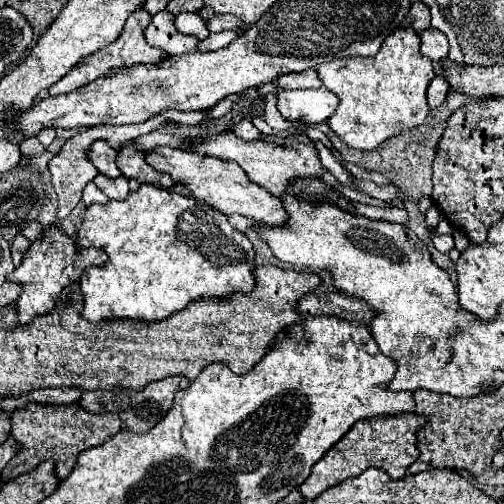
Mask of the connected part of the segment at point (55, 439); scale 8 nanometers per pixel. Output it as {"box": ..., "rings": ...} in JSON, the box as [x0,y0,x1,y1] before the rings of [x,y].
{"box":[1,402,123,482],"rings":[[[29,402],[25,408],[17,408],[11,414],[11,436],[21,444],[21,450],[17,456],[9,462],[5,470],[5,478],[1,482],[7,482],[23,472],[31,472],[37,468],[39,462],[43,460],[55,460],[55,472],[57,478],[65,480],[69,472],[77,464],[77,456],[83,450],[89,450],[93,446],[101,446],[109,436],[115,436],[123,422],[117,414],[89,414],[85,408],[79,404],[39,404],[39,402]]]}

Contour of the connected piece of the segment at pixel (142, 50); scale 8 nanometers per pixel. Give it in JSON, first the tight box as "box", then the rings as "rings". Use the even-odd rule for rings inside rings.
{"box":[49,8,167,94],"rings":[[[143,8],[135,10],[135,12],[127,18],[121,36],[119,36],[115,42],[107,44],[105,48],[97,50],[95,54],[85,56],[77,66],[73,66],[73,70],[69,70],[69,74],[65,74],[65,78],[61,78],[61,82],[57,82],[57,86],[49,88],[49,94],[65,94],[65,92],[73,92],[73,90],[77,90],[79,86],[85,86],[85,84],[93,82],[95,78],[107,74],[111,68],[123,68],[123,66],[133,66],[133,64],[157,64],[159,60],[167,58],[167,52],[157,50],[157,48],[153,48],[153,46],[149,46],[149,44],[145,42],[143,30],[147,28],[149,20],[151,20],[149,12],[145,12]]]}

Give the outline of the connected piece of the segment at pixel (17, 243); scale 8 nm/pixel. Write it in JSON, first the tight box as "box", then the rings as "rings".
{"box":[11,234,31,266],"rings":[[[19,234],[19,236],[13,240],[13,244],[11,244],[11,252],[13,252],[13,262],[15,262],[17,266],[19,266],[21,258],[23,258],[23,254],[27,252],[29,246],[31,246],[31,240],[25,238],[23,234]]]}

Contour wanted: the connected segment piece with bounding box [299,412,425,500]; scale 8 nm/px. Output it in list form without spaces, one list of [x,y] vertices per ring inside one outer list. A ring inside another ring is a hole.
[[[405,412],[401,416],[389,418],[373,418],[373,420],[359,420],[335,446],[331,446],[323,458],[311,468],[309,478],[299,486],[305,500],[315,500],[327,488],[343,482],[345,478],[359,476],[367,468],[381,468],[391,478],[403,478],[407,468],[417,460],[417,430],[425,424],[425,418],[413,412]]]

